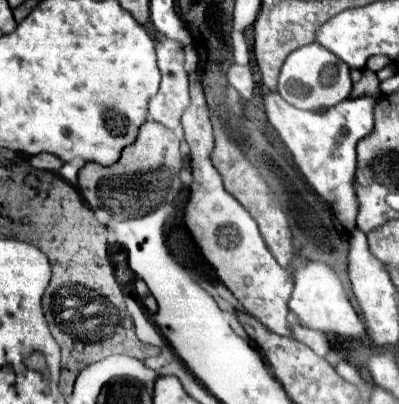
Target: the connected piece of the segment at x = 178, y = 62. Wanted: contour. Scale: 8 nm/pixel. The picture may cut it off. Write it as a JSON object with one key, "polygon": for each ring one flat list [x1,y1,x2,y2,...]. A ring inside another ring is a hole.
{"polygon":[[162,34,156,36,156,58,158,58,158,68,162,74,162,82,160,82,160,90,156,96,150,98,150,118,164,124,166,128,174,130,180,138,182,138,182,126,180,126,180,118,184,114,184,110,190,104,190,94,188,94,188,74,184,70,184,48,180,46,180,42,170,40]]}

